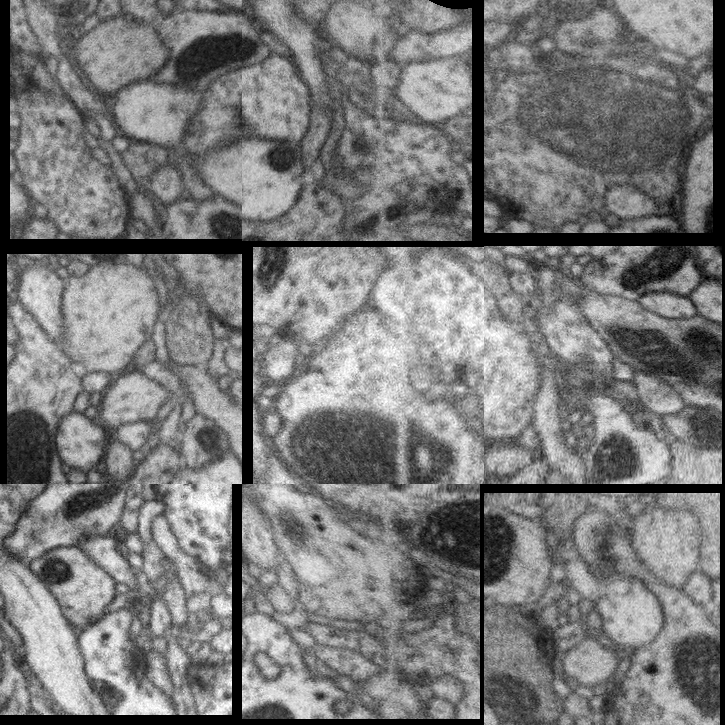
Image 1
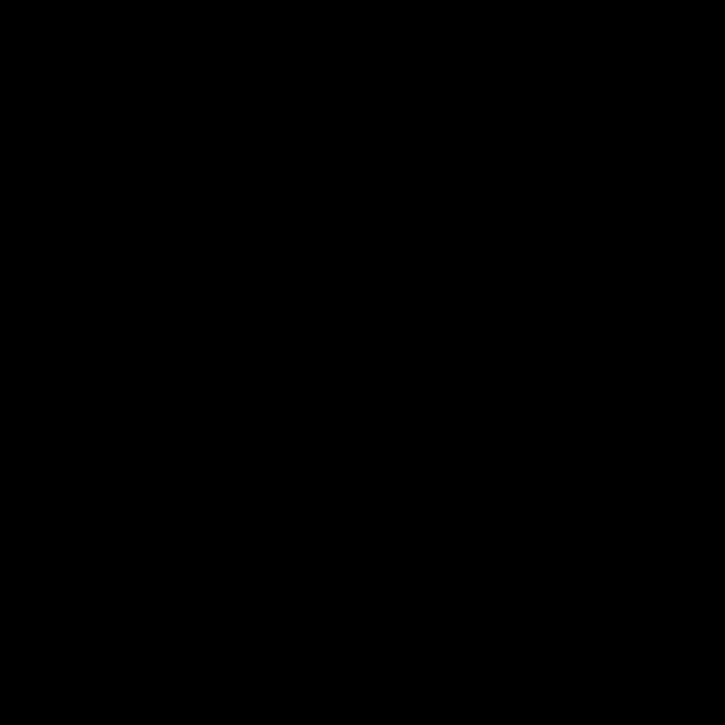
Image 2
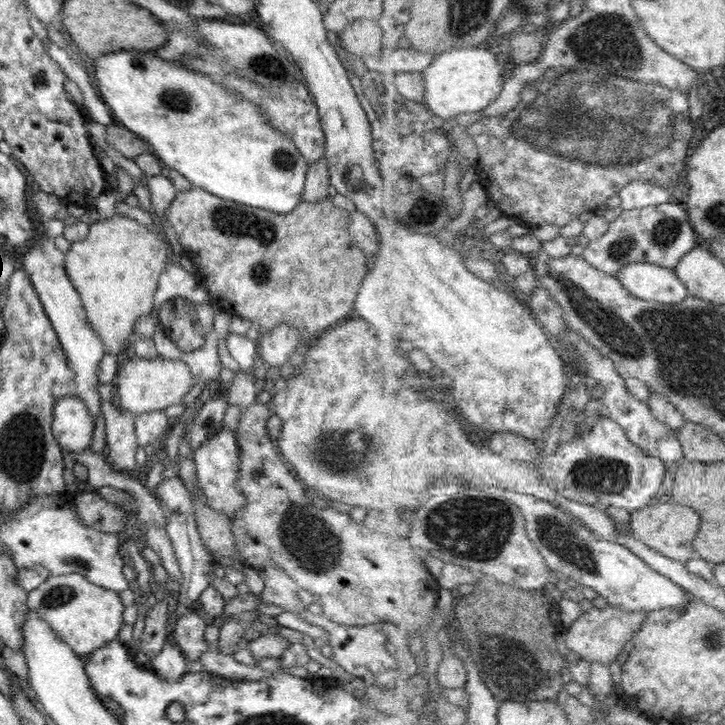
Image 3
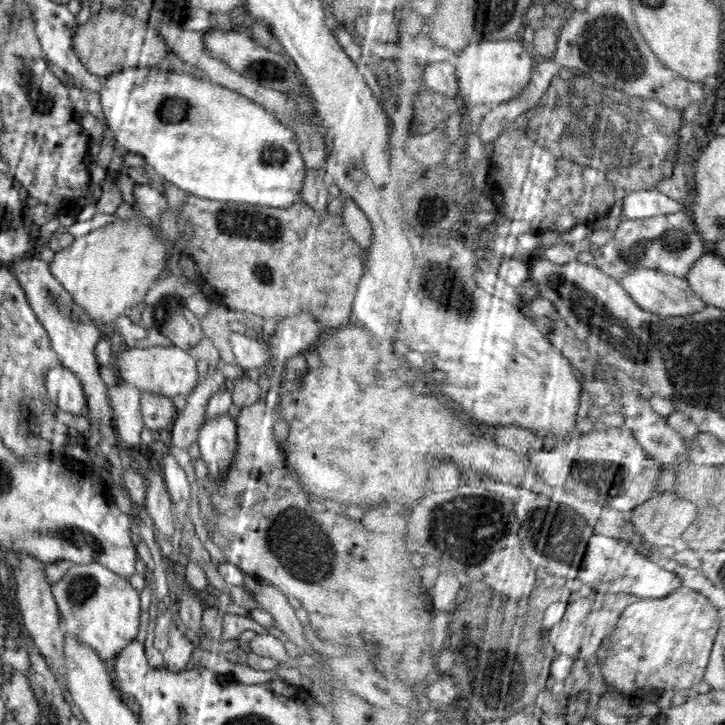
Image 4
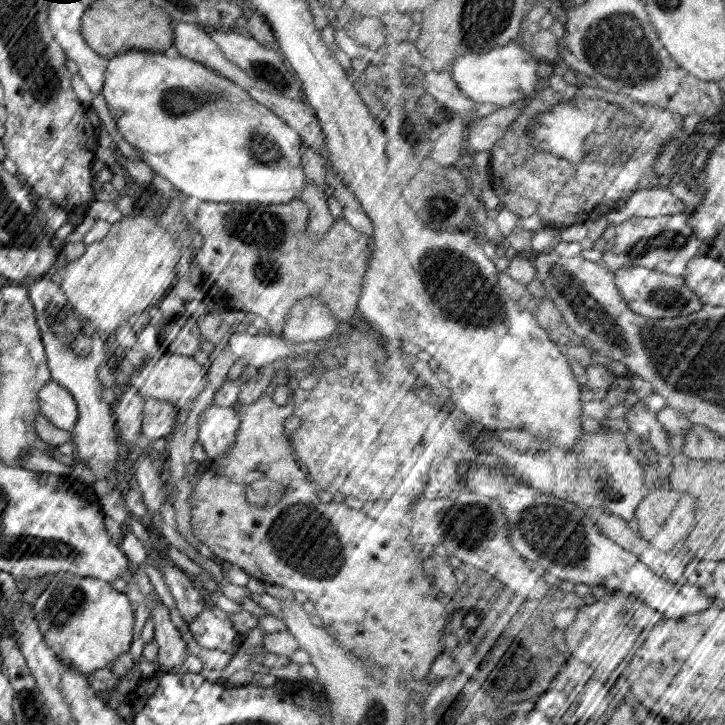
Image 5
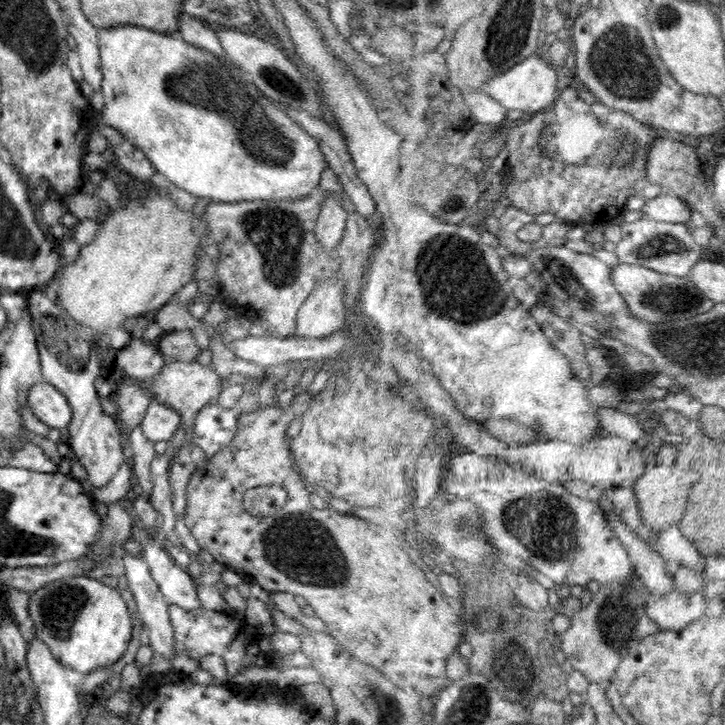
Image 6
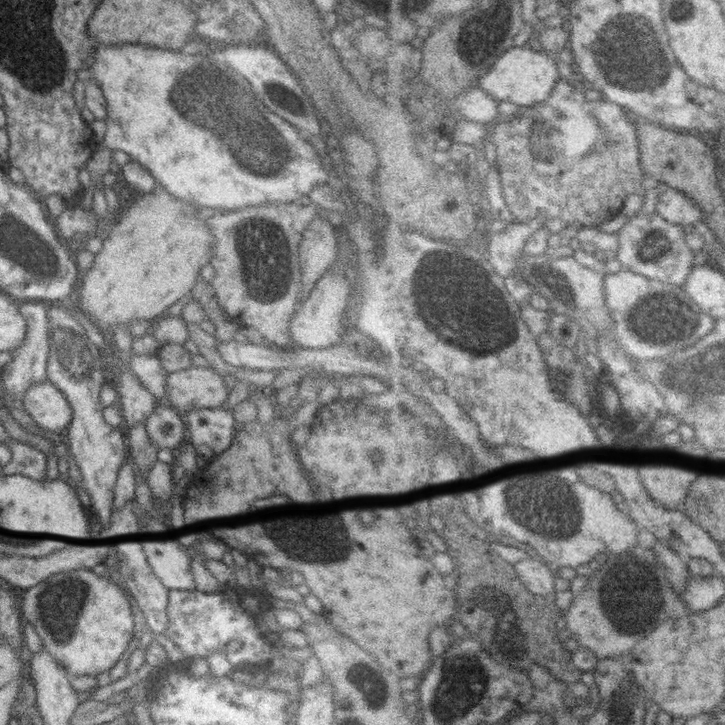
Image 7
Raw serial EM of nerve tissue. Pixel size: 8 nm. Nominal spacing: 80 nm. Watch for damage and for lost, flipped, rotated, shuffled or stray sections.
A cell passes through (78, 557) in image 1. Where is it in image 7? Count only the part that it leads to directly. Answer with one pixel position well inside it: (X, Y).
(84, 623)

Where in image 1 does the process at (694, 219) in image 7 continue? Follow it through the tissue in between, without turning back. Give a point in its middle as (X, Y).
(626, 203)

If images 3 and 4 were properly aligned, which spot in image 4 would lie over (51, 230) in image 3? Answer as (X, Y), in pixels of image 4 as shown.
(33, 240)

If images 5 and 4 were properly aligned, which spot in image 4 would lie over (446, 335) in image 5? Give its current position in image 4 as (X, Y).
(436, 336)

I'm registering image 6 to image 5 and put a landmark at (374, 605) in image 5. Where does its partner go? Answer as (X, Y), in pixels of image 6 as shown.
(381, 610)

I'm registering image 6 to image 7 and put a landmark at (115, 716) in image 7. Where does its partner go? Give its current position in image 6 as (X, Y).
(115, 721)

